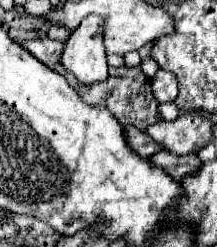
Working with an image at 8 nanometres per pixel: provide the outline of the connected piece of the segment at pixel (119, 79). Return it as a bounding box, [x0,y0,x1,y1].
[80,67,162,131]

